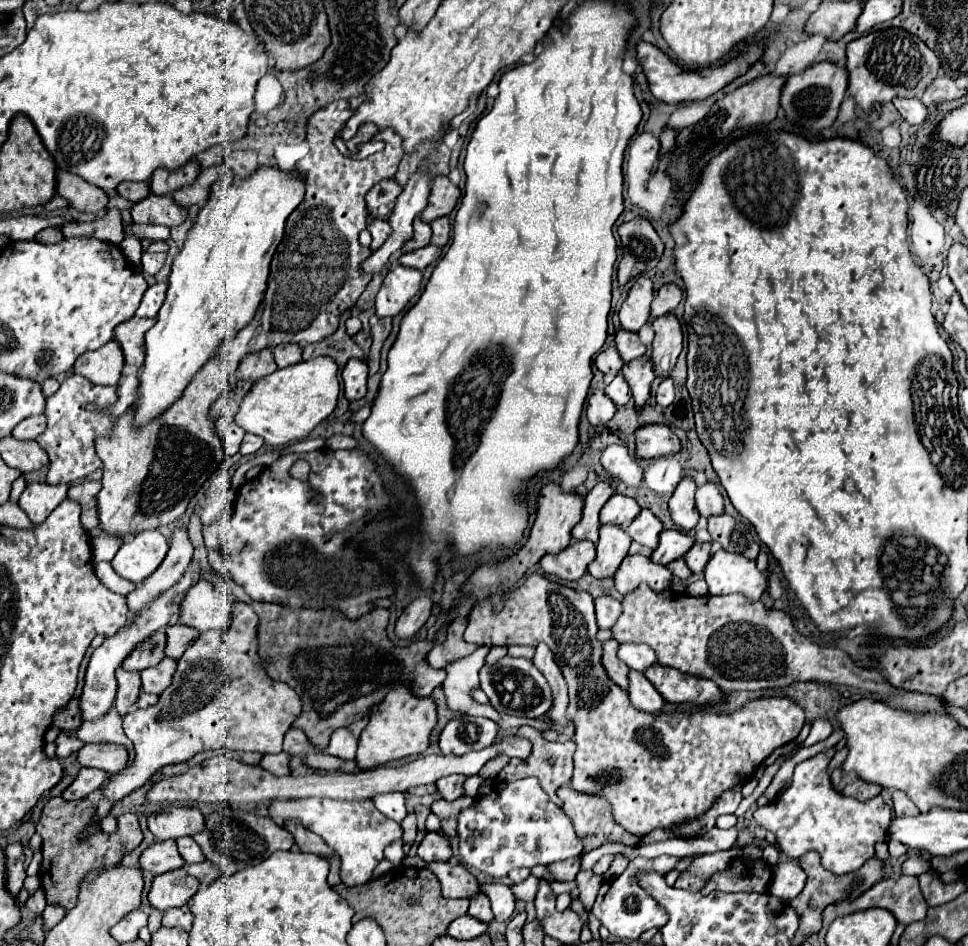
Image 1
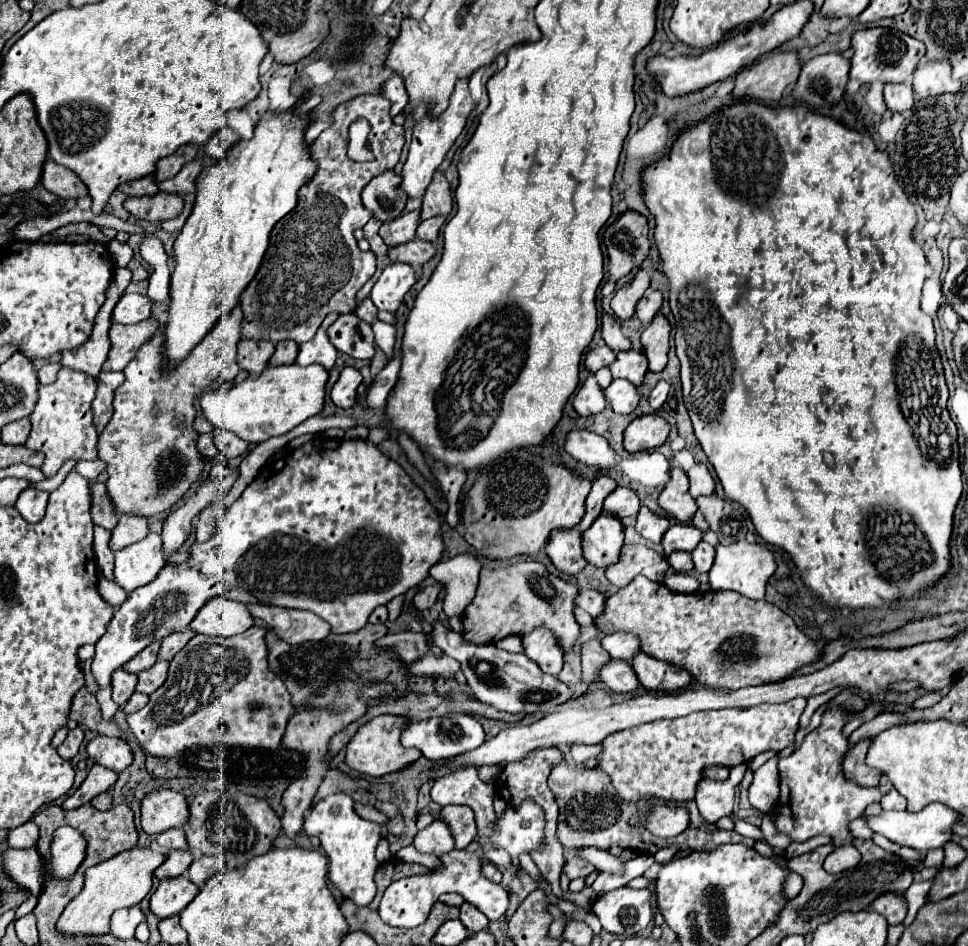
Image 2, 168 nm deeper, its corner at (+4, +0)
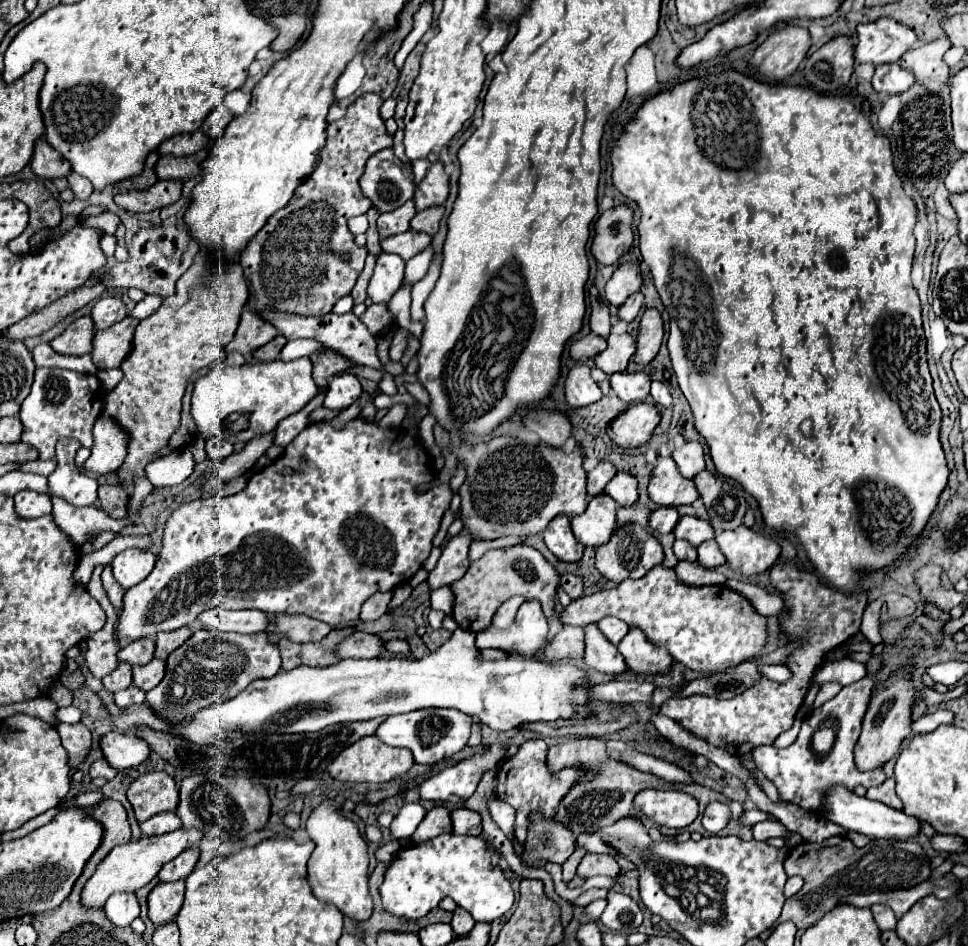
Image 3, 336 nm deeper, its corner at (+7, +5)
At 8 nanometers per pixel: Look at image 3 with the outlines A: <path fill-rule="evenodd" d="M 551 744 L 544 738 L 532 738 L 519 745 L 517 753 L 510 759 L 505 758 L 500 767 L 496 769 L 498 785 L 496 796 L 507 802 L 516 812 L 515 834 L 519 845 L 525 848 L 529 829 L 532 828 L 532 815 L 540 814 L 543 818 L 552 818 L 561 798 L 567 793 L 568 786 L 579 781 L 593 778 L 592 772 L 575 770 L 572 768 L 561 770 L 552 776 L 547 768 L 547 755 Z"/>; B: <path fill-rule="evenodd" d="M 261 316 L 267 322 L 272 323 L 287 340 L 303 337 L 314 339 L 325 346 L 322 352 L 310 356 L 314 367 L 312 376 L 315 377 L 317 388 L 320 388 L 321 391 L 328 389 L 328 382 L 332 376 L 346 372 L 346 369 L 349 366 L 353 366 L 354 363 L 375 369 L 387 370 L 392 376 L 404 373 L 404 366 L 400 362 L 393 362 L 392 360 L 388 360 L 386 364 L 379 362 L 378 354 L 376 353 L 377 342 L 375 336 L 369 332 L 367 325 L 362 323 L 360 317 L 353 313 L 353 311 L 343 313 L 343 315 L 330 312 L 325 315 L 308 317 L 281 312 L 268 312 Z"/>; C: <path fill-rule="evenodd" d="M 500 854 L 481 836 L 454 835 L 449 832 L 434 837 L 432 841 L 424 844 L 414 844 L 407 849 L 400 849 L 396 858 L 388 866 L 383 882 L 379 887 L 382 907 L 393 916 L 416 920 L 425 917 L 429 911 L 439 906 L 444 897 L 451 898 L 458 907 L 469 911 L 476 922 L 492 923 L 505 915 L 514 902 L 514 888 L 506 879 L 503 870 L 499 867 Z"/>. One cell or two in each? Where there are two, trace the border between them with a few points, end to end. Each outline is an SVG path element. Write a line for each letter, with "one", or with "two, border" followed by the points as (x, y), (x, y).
A: one
B: two, border (325, 348), (328, 347), (354, 362)
C: one

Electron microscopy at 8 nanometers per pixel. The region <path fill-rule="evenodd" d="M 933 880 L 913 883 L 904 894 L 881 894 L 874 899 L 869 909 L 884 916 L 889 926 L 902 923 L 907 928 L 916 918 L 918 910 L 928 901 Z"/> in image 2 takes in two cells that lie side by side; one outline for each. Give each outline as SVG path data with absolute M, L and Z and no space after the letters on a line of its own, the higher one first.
M934 879L924 880L921 883L913 883L908 890L903 894L903 897L907 901L908 911L907 916L902 921L904 927L907 928L916 918L918 910L926 904L929 898L929 891L931 886L934 884Z
M887 893L875 898L869 909L884 916L889 926L896 926L906 918L908 904L903 894Z

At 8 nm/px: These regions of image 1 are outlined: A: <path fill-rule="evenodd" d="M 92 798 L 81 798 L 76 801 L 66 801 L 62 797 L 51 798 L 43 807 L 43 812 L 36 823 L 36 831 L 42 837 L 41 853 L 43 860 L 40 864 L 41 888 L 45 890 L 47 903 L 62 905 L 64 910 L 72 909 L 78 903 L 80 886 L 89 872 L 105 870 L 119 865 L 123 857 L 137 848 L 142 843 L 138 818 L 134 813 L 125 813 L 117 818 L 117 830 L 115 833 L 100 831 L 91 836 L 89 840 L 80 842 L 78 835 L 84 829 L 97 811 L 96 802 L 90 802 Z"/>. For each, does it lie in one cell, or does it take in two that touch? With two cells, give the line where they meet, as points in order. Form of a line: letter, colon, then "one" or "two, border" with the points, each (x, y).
A: one

